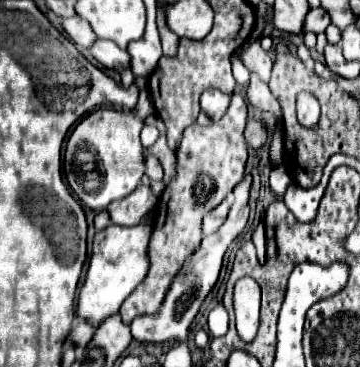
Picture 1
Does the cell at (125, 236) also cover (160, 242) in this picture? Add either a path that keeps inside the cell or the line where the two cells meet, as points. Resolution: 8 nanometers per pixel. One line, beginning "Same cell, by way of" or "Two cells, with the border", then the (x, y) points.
Two cells, with the border (118, 314), (125, 299), (129, 297), (135, 290), (135, 287), (148, 275), (149, 258), (147, 249), (152, 233), (152, 221)

